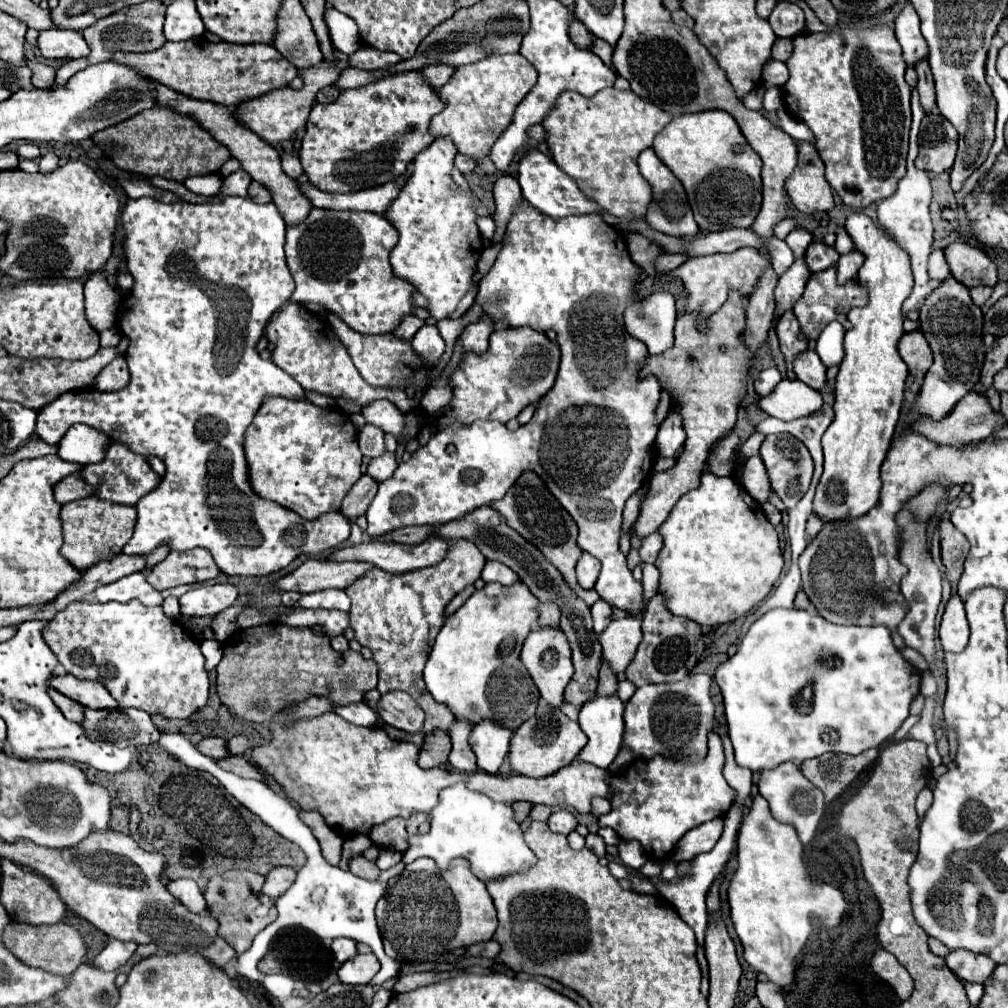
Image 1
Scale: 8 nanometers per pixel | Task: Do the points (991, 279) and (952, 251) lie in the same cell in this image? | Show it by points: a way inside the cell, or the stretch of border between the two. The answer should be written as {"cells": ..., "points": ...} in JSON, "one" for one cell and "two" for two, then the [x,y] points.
{"cells":"one","points":[[974,265]]}

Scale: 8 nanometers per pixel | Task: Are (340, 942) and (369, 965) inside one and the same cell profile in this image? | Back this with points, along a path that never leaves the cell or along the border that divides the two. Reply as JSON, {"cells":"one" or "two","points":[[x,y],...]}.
{"cells":"two","points":[[342,964],[345,963],[345,961],[351,959],[351,957],[355,957],[355,955],[358,954]]}

